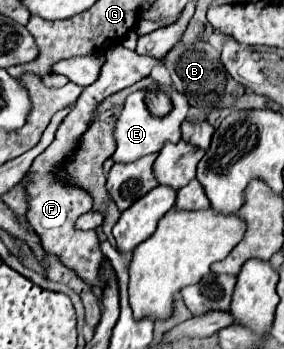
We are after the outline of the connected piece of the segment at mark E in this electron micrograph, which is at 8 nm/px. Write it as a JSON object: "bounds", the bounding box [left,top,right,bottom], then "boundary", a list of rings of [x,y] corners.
{"bounds":[112,87,188,163],"boundary":[[[168,87],[168,95],[172,99],[172,113],[168,117],[150,117],[146,105],[144,105],[144,93],[146,91],[134,91],[126,97],[124,101],[124,109],[120,111],[116,125],[114,125],[114,139],[116,139],[116,151],[112,155],[112,159],[116,163],[132,163],[144,155],[150,153],[158,153],[164,143],[176,143],[180,141],[180,123],[186,119],[188,115],[188,99],[184,95],[180,95],[174,87]]]}

